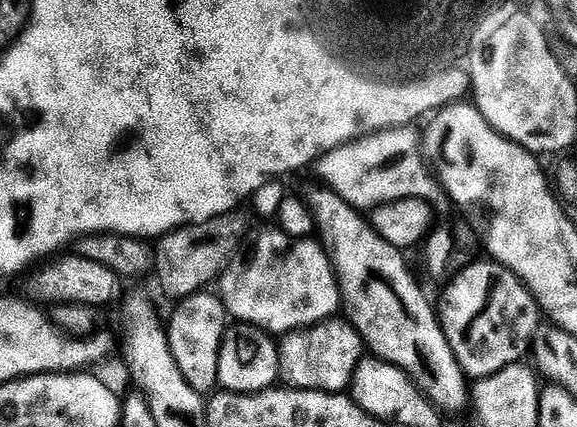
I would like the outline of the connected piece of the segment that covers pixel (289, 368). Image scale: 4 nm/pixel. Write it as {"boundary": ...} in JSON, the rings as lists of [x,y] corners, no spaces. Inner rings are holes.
{"boundary":[[[337,317],[290,331],[279,343],[280,382],[303,391],[344,392],[352,384],[353,371],[363,358],[363,344],[354,335],[348,322]]]}

